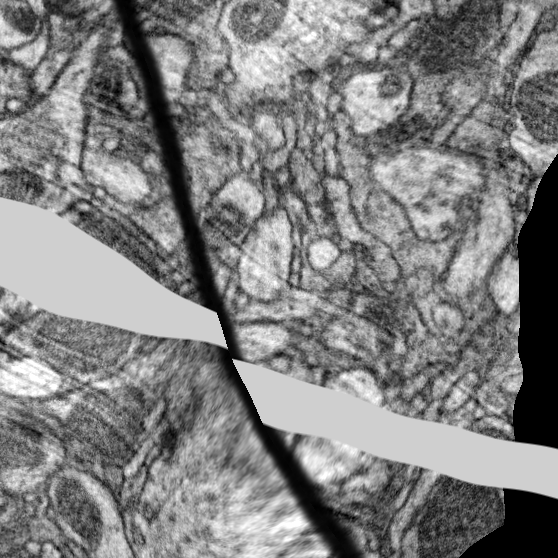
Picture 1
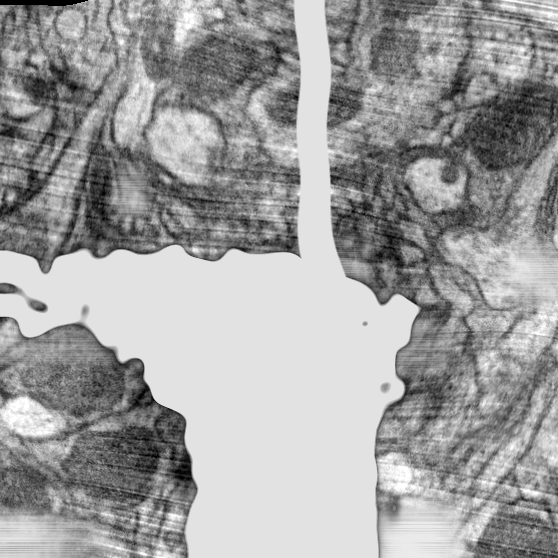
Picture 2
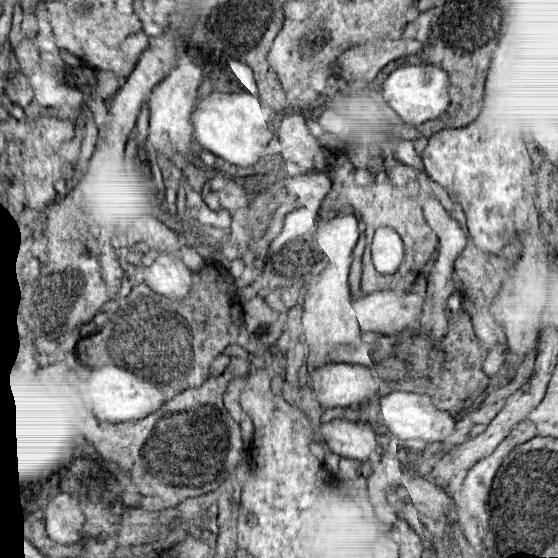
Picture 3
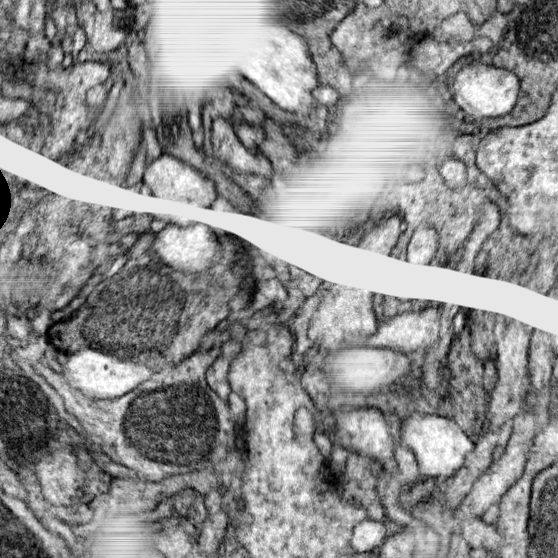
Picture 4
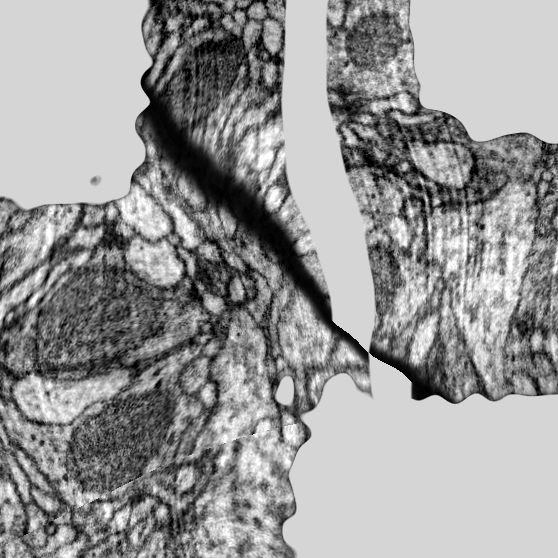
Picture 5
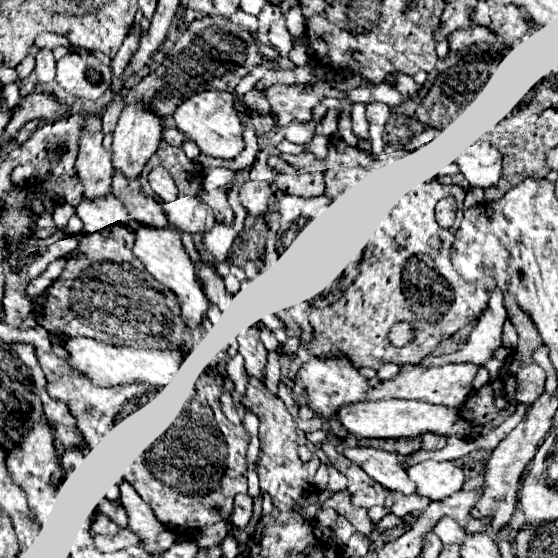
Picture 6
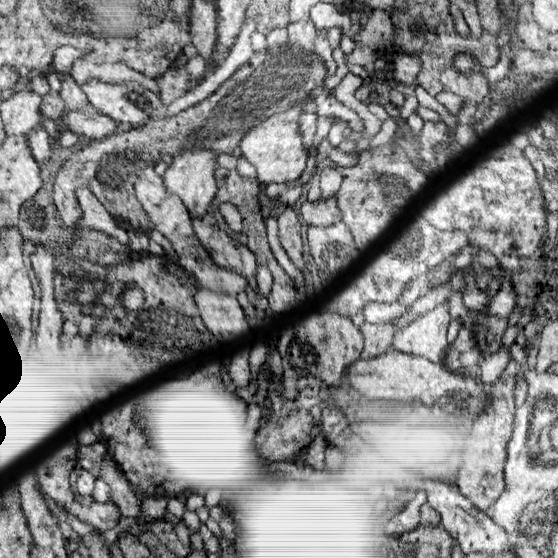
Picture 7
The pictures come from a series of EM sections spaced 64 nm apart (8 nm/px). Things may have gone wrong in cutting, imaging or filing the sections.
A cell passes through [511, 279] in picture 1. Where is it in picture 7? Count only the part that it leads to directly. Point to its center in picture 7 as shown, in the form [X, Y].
[556, 338]

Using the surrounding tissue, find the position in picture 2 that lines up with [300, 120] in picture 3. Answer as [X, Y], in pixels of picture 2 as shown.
[282, 180]

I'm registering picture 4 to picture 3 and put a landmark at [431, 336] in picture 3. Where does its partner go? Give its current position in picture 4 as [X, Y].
[438, 353]

